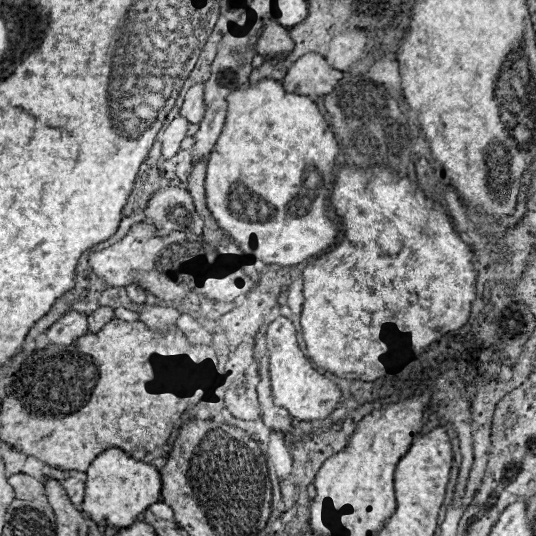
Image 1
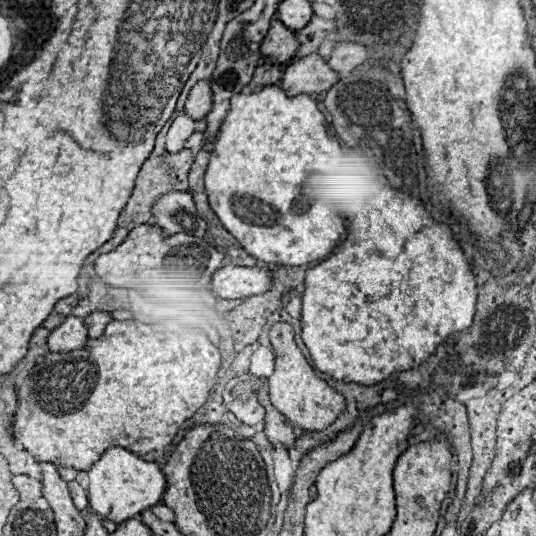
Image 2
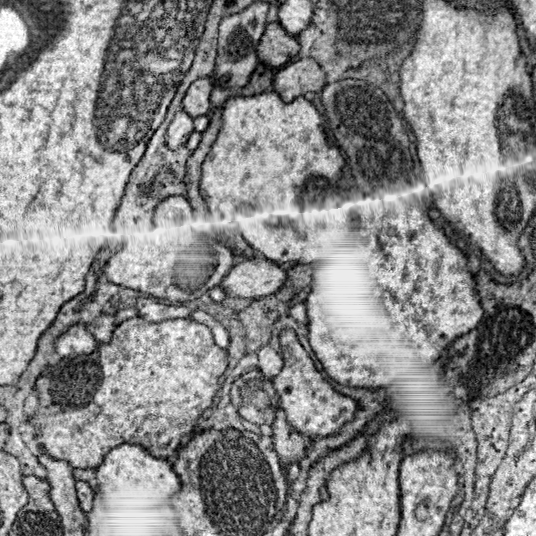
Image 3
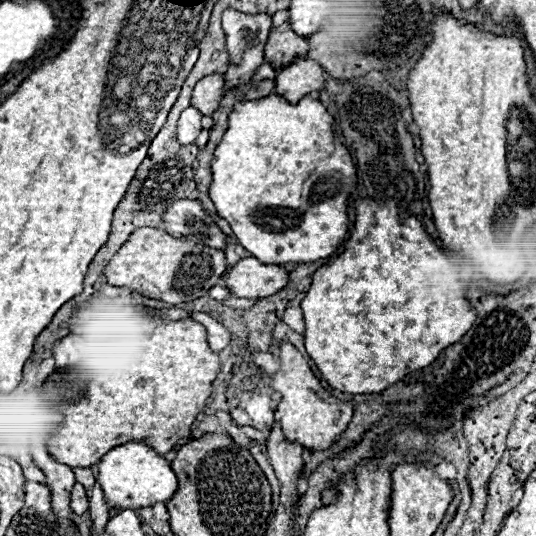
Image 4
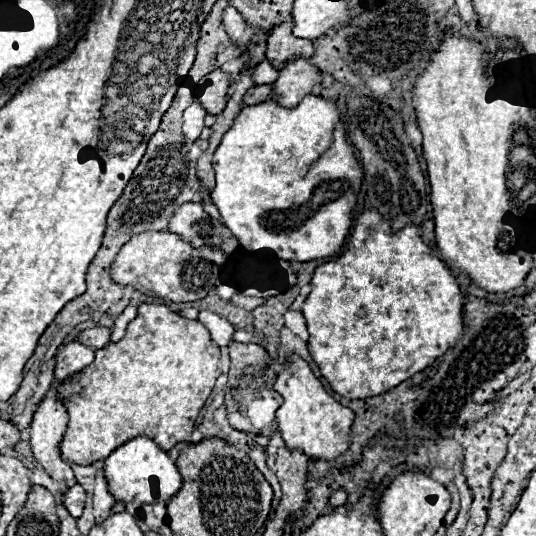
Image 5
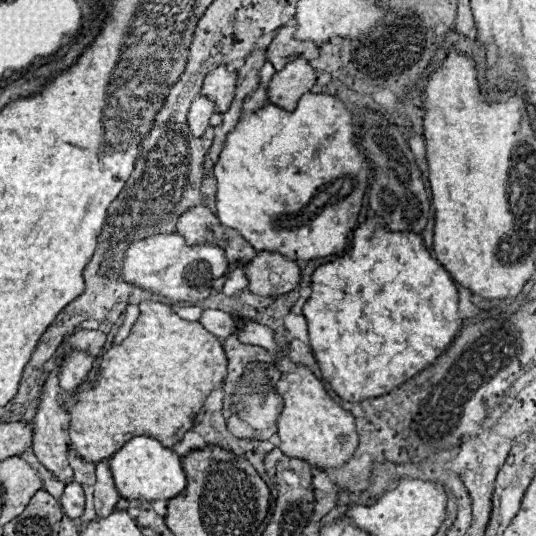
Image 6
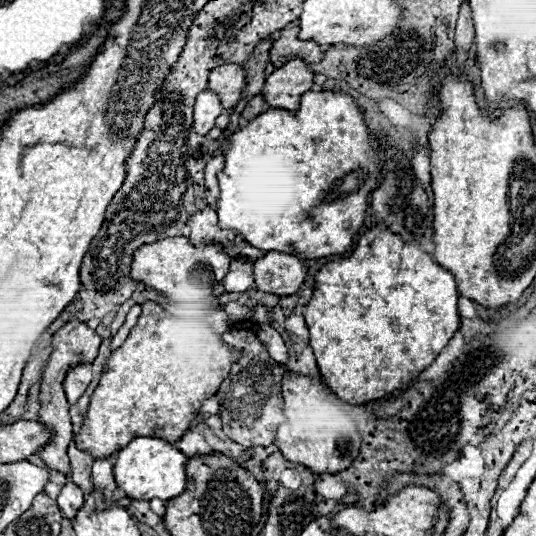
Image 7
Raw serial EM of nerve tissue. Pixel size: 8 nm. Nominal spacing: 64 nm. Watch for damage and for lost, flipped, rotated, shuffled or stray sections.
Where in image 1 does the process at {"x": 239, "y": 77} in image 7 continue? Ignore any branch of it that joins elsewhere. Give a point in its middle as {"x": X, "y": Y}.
{"x": 194, "y": 109}

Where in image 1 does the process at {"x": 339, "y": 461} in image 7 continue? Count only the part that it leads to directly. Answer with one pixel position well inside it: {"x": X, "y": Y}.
{"x": 295, "y": 385}

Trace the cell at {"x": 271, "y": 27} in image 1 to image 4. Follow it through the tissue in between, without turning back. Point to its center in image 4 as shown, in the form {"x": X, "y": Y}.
{"x": 283, "y": 46}

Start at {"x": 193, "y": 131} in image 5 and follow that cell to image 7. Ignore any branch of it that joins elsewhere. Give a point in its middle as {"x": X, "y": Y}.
{"x": 208, "y": 106}

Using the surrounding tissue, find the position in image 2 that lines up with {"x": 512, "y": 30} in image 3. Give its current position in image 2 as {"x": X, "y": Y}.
{"x": 518, "y": 29}

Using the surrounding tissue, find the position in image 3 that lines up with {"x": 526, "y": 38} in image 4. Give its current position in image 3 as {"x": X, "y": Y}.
{"x": 520, "y": 39}

